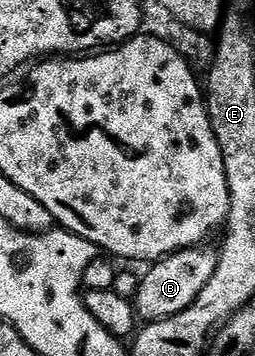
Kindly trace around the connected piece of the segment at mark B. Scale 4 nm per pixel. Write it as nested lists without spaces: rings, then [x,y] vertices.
[[[211,244],[190,246],[188,250],[178,250],[175,254],[166,254],[150,267],[151,271],[140,277],[139,290],[133,299],[135,313],[144,323],[160,322],[177,312],[185,312],[197,300],[201,288],[209,284],[213,272],[217,272],[220,251]]]

